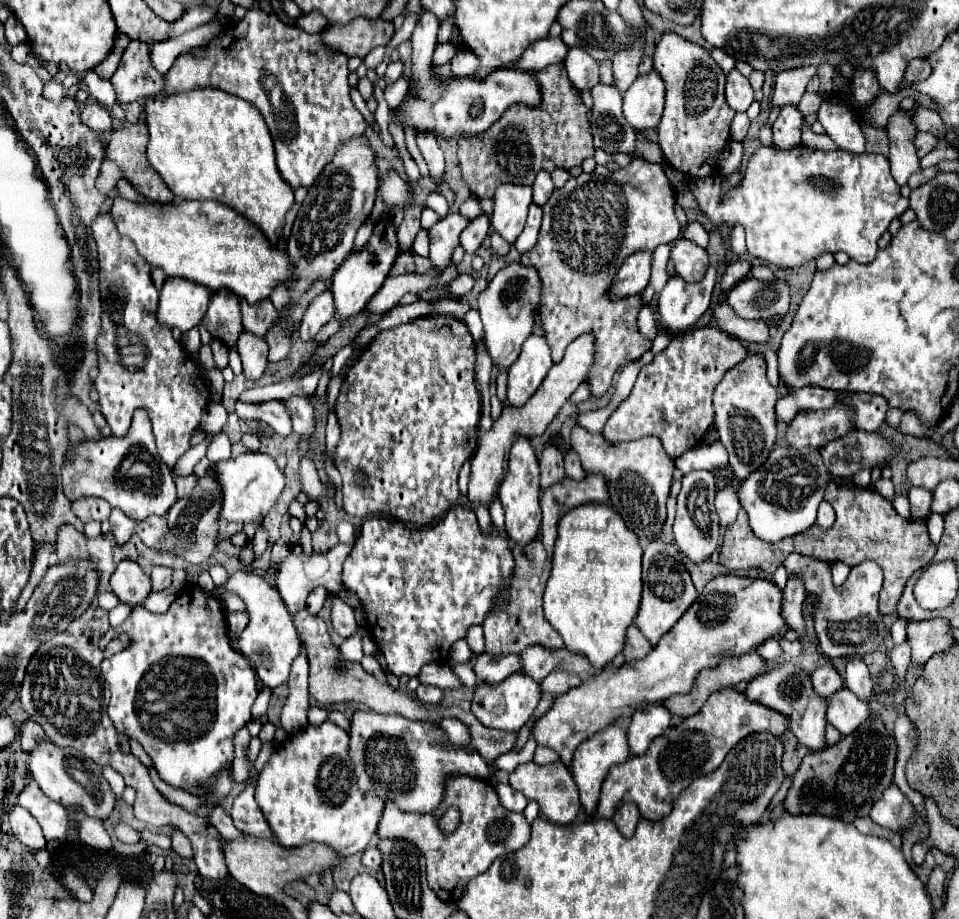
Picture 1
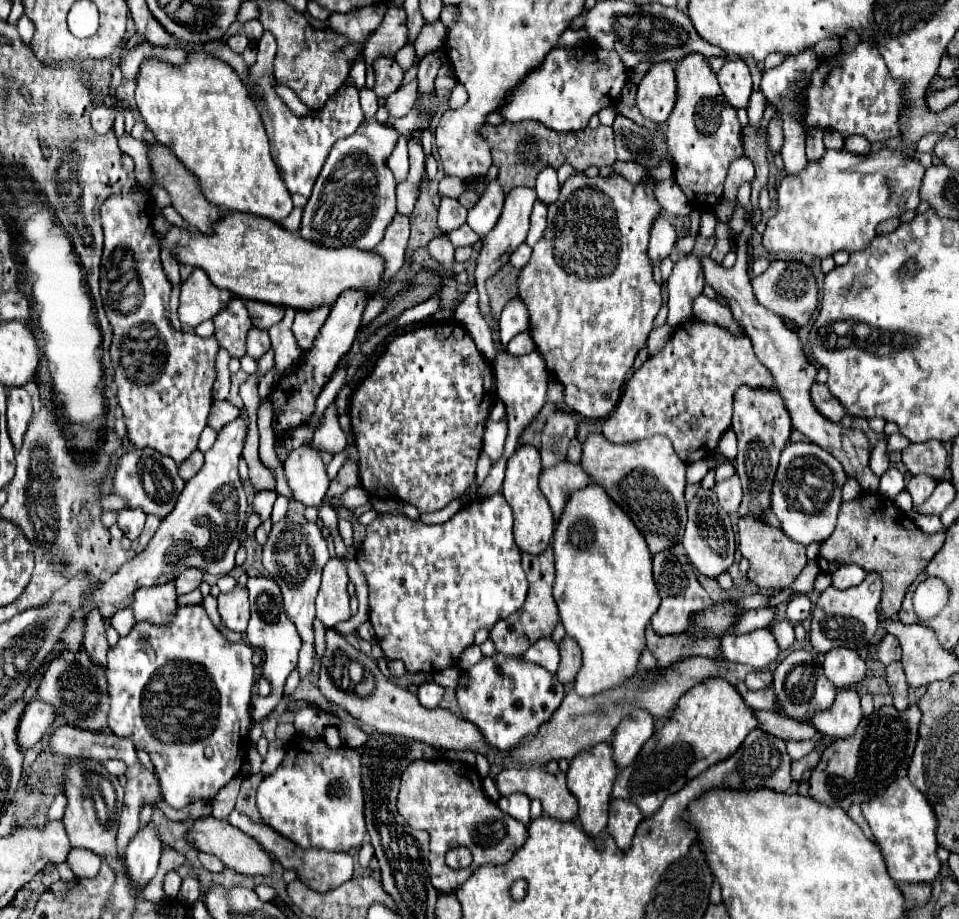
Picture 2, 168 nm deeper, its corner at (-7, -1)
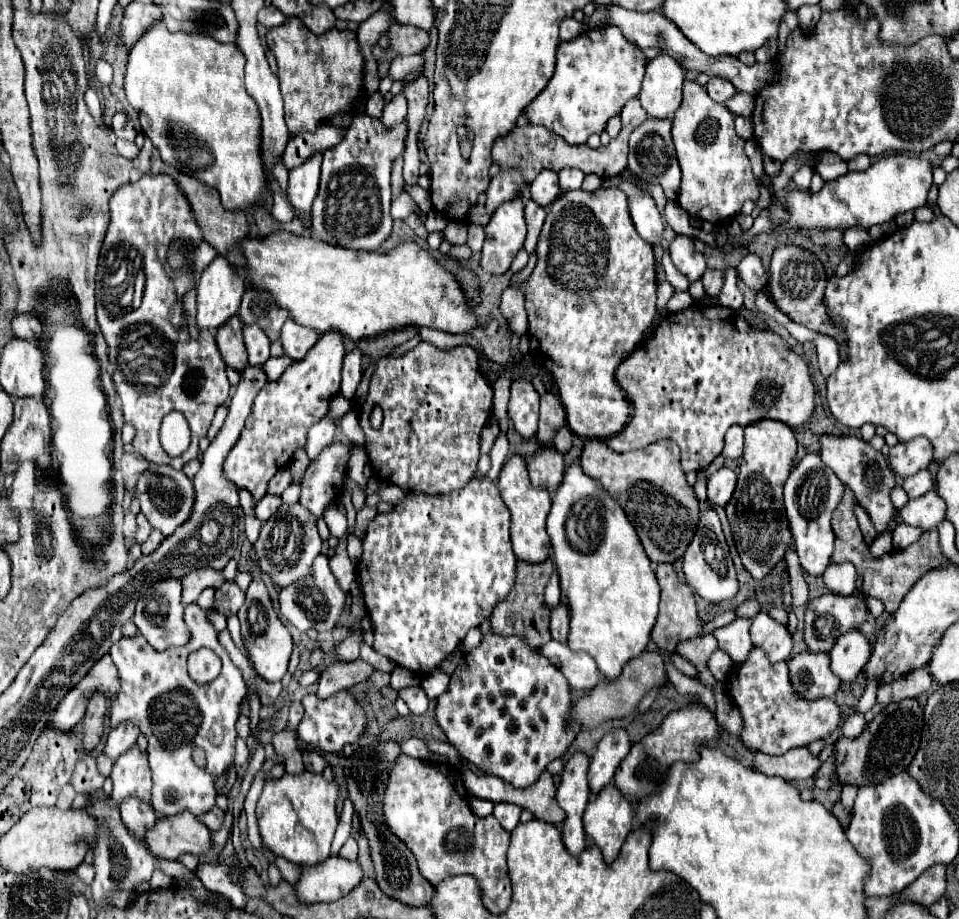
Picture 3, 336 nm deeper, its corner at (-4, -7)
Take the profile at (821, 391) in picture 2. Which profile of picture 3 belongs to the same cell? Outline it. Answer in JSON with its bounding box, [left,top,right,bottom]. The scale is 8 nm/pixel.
[607,306,815,472]

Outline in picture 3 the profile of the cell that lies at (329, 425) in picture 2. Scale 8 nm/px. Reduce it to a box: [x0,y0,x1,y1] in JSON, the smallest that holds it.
[339,410,363,444]

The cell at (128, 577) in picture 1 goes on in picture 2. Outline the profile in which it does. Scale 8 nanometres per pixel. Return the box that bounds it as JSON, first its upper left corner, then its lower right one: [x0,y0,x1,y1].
[132,582,178,626]

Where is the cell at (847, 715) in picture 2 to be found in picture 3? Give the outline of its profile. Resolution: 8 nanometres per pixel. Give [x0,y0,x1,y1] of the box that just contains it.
[727,648,841,754]

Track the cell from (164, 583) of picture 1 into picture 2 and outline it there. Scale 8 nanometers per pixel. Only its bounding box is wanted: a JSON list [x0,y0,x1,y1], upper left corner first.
[174,568,202,594]

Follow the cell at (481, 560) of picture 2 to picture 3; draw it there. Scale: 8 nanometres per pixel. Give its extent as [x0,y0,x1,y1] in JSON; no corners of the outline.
[355,476,517,676]

